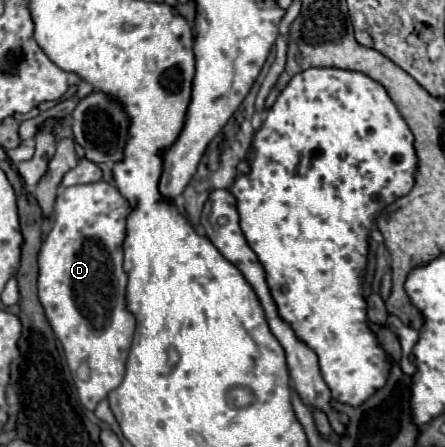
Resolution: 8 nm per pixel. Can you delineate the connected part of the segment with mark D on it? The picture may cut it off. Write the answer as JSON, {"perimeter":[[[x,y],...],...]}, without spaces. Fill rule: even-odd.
{"perimeter":[[[95,182],[95,184],[83,184],[83,186],[71,186],[71,188],[65,188],[59,192],[57,200],[55,200],[55,222],[53,222],[53,230],[49,232],[49,236],[45,238],[43,242],[43,248],[41,248],[41,254],[39,254],[39,300],[45,308],[45,316],[55,332],[55,336],[61,340],[63,344],[63,352],[65,352],[65,358],[67,358],[67,366],[73,374],[73,380],[75,380],[75,386],[77,386],[77,392],[79,392],[79,400],[81,404],[87,408],[87,410],[95,410],[95,406],[99,404],[99,400],[107,398],[109,390],[117,388],[121,384],[121,378],[125,376],[125,354],[129,352],[129,338],[133,338],[133,330],[135,330],[135,318],[133,314],[125,308],[125,286],[127,286],[127,278],[125,278],[125,270],[123,270],[123,240],[125,240],[125,220],[131,212],[131,206],[129,202],[121,196],[121,192],[117,190],[117,186],[109,184],[109,182]],[[87,360],[89,362],[89,378],[87,380],[81,380],[77,378],[77,368],[79,364]]]}

